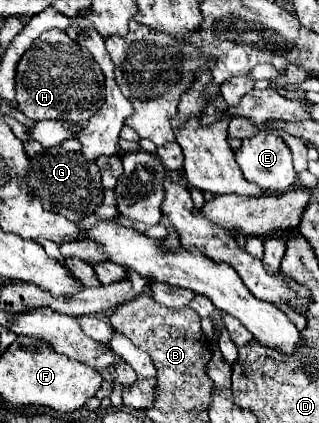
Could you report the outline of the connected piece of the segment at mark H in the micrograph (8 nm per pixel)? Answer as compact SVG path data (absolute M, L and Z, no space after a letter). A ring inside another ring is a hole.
M50 29L30 45L18 63L16 99L18 109L32 121L62 119L86 123L104 105L104 73L90 51L84 51L62 29Z

